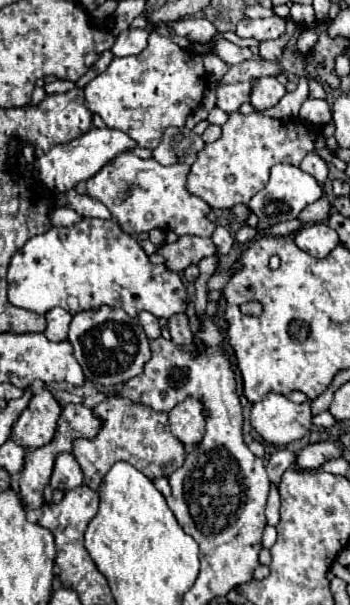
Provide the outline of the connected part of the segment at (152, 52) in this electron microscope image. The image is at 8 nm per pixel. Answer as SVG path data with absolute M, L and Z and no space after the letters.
M150 32L148 46L138 56L114 58L106 72L98 74L86 88L86 106L98 114L108 128L126 132L140 148L156 148L168 126L182 128L186 118L200 106L206 90L202 56L176 46L170 38Z

